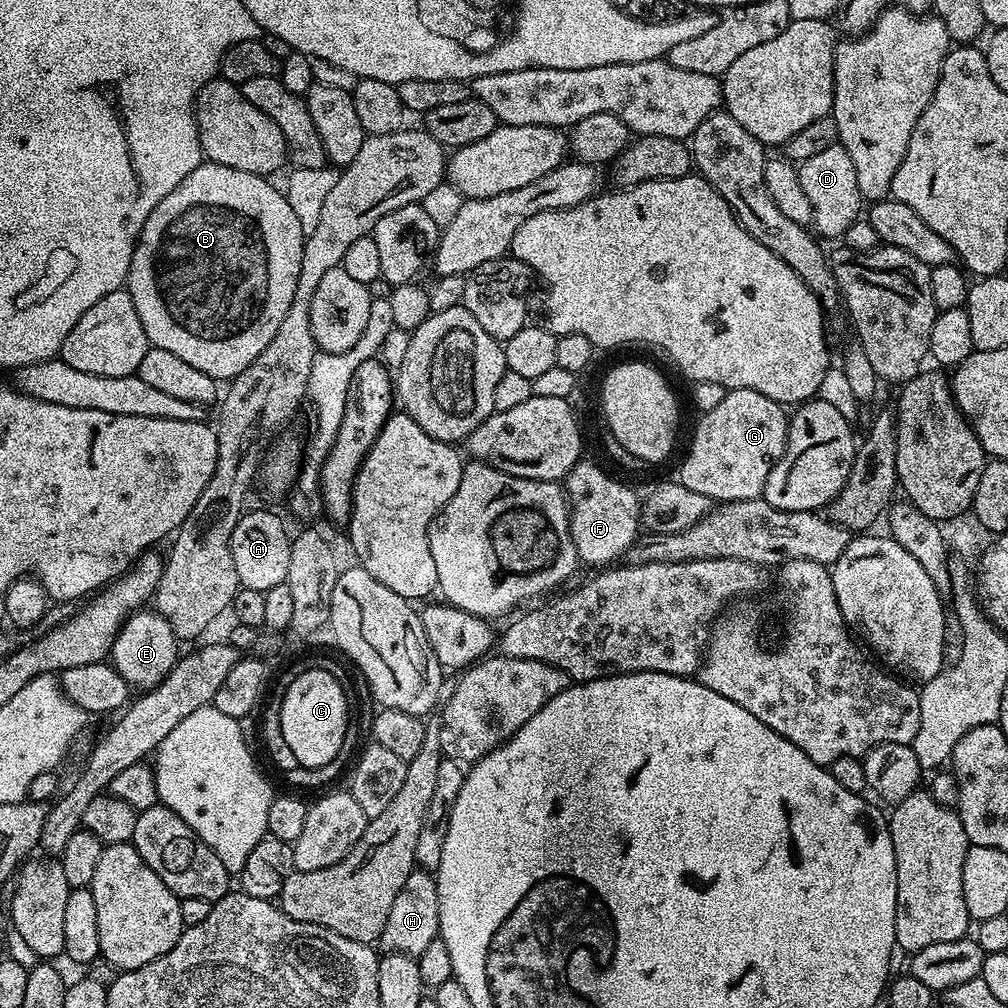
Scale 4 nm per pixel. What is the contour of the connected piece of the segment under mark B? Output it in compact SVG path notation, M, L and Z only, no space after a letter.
M205 162L199 164L154 210L150 210L150 218L142 226L140 236L136 239L136 249L130 258L130 270L128 271L128 283L126 291L130 298L134 298L134 310L138 310L138 318L142 318L142 330L146 330L146 338L149 345L162 350L170 350L182 362L195 366L202 370L212 380L217 382L231 382L266 346L270 346L270 338L278 331L282 318L286 318L286 310L290 310L290 302L294 302L294 290L298 286L298 270L302 266L302 250L304 249L305 232L298 218L294 214L290 202L284 197L279 187L272 185L271 179L259 176L258 174L246 174L246 170L234 170L230 166Z

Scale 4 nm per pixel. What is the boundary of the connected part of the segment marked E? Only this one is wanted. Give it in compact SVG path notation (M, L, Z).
M141 610L133 612L120 625L118 634L113 638L110 663L118 670L118 674L122 674L122 678L126 678L130 686L136 687L137 684L137 689L147 690L161 684L166 674L170 674L170 670L182 655L182 649L179 647L181 648L181 645L174 630L163 614L155 610Z

